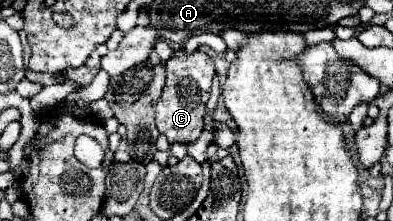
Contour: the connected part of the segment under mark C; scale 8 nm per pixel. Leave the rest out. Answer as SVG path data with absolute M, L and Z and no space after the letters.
M177 50L173 54L173 58L167 62L165 70L167 70L167 84L163 88L163 94L157 102L157 106L155 106L157 128L161 134L167 136L167 140L171 144L175 144L175 142L191 144L201 136L201 132L205 128L205 124L203 124L205 104L209 100L211 80L215 76L213 60L201 50L197 50L193 54L185 54L181 50Z

